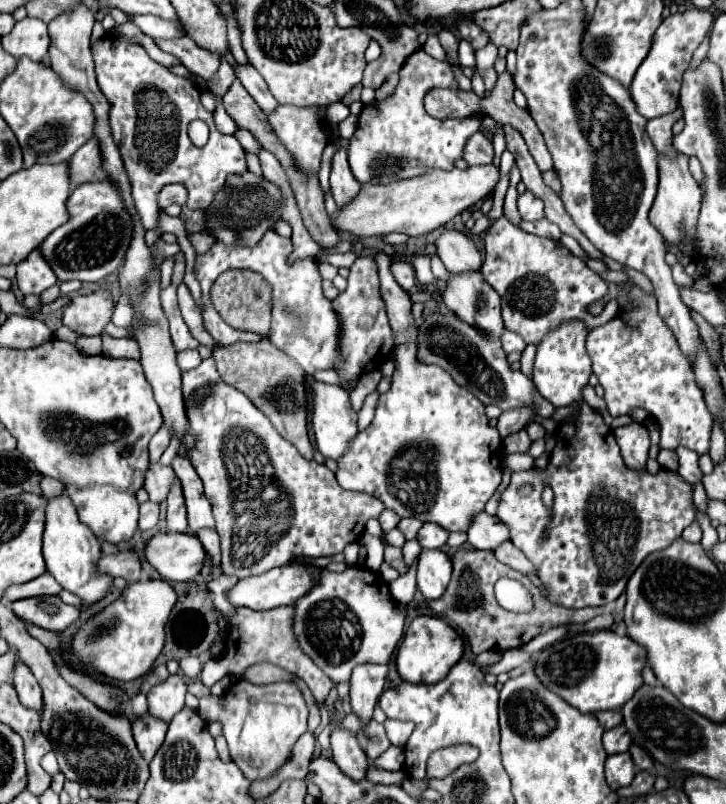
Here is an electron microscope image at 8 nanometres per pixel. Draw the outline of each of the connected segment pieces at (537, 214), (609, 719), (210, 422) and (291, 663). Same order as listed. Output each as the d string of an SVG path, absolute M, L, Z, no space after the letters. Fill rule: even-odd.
M525 191L523 195L517 197L517 209L521 219L525 221L539 221L543 219L543 201L539 197L535 197L531 191Z
M619 709L613 711L597 711L597 719L605 729L613 729L619 723L623 723L623 713Z
M211 359L203 361L199 367L195 369L189 369L189 371L183 371L183 395L185 395L185 409L187 409L187 417L189 417L189 425L191 425L191 431L189 435L185 437L185 445L189 449L189 457L191 457L191 463L197 471L197 475L201 477L203 485L207 487L207 499L211 501L211 507L213 507L213 517L217 521L217 533L221 537L221 551L223 551L223 561L221 561L221 569L225 575L237 575L239 579L241 577L249 577L249 575L259 575L259 573L265 573L267 569L273 569L275 565L285 565L291 561L291 557L295 555L309 555L309 557L329 557L329 555L337 555L341 553L347 545L359 541L359 537L363 535L365 531L365 523L371 519L371 517L379 517L381 511L385 509L385 505L379 501L379 499L373 499L373 495L365 495L365 493L353 493L353 491L347 491L343 489L333 471L329 471L325 465L317 465L315 461L307 461L299 455L299 451L289 445L275 429L273 425L269 423L269 419L241 393L237 391L235 387L229 387L225 381L221 381L219 373L217 373L217 367ZM269 487L275 487L277 495L273 493L271 497L267 497L267 489Z
M237 607L237 613L233 617L227 617L227 619L231 625L231 637L233 639L225 639L225 655L211 659L203 665L201 681L207 687L217 683L225 675L241 677L247 667L265 661L265 663L277 665L277 667L301 677L309 685L315 699L319 699L319 701L327 699L327 695L333 687L331 679L301 651L301 647L297 647L297 641L291 635L293 607L279 607L273 611L253 611L253 609L245 609L245 607L239 609Z

